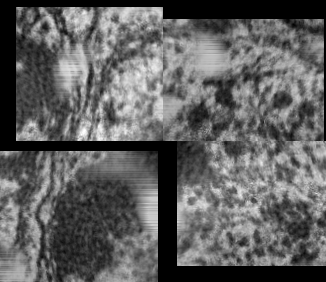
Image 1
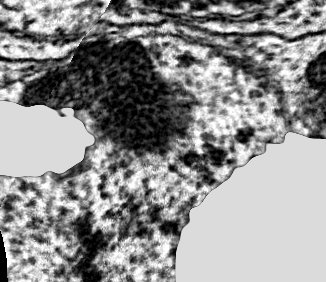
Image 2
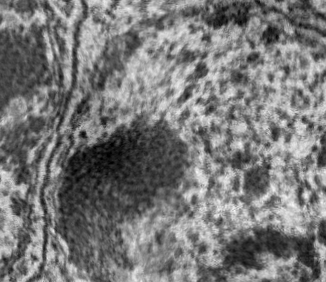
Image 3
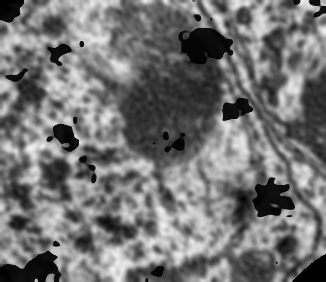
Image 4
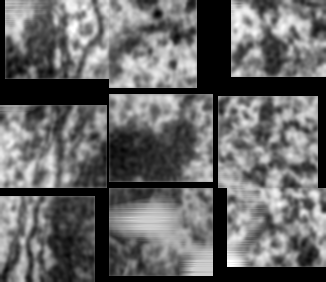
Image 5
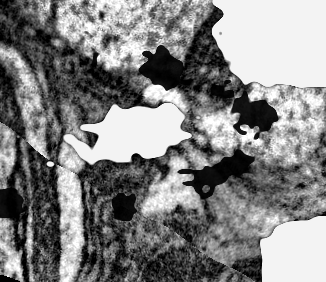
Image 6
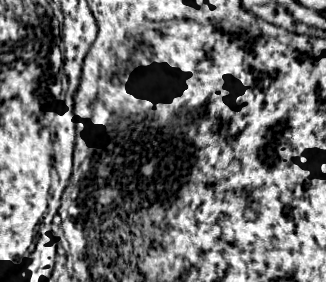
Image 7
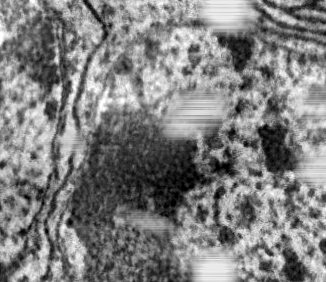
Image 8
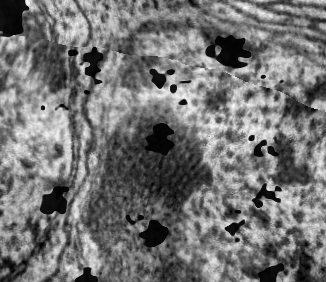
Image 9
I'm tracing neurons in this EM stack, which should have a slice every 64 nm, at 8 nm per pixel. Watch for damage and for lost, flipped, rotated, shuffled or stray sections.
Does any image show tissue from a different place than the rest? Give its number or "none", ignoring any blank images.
6

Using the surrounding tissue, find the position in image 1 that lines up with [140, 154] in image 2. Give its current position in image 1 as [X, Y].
[204, 161]

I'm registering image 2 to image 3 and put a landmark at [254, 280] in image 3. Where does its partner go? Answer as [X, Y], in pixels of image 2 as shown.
[55, 242]

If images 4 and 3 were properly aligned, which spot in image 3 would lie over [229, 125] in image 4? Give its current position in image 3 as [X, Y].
[99, 124]

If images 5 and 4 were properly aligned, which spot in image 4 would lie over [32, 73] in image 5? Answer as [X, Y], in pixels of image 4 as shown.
[303, 125]

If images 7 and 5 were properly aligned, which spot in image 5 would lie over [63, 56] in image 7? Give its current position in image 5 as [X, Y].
[65, 56]

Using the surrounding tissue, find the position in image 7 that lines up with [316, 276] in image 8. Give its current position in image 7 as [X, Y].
[315, 280]

